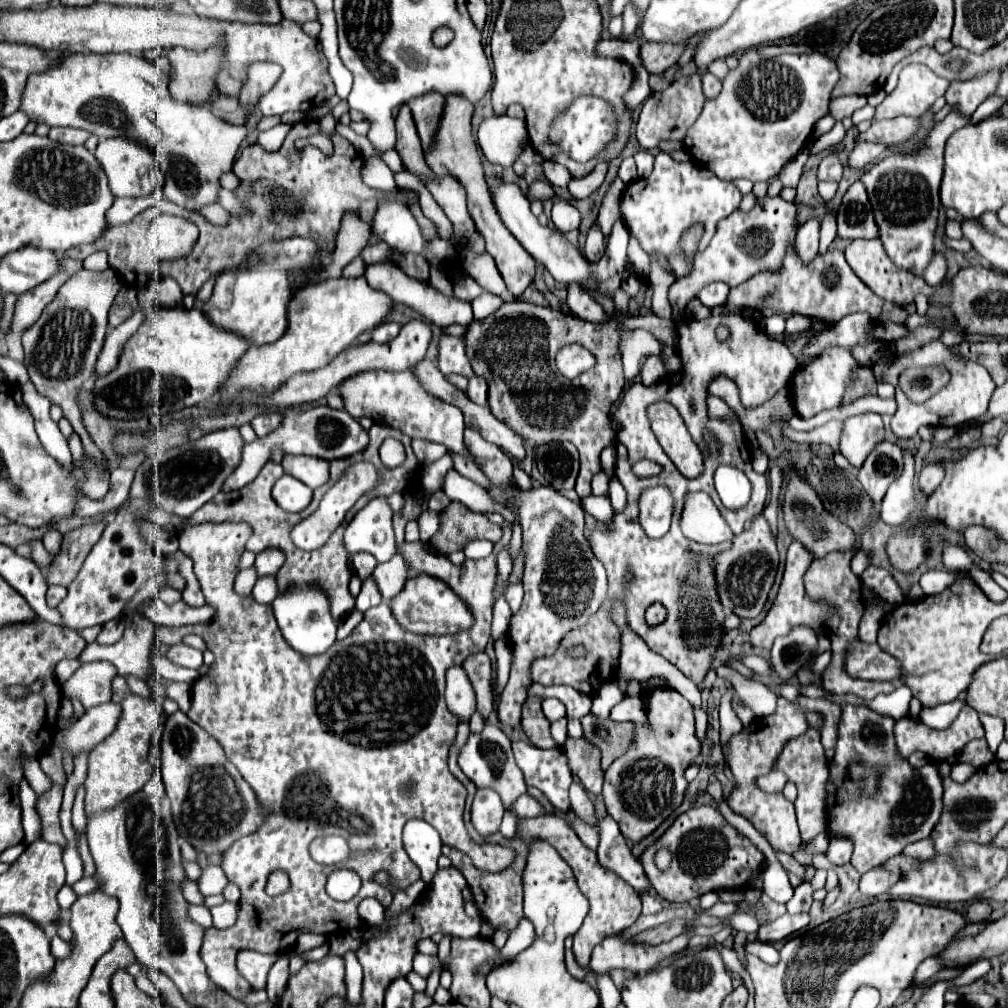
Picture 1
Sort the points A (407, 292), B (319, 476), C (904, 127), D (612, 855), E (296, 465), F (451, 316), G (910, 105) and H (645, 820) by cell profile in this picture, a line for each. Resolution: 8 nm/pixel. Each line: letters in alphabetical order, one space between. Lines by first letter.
A F
B E
C
D
G
H

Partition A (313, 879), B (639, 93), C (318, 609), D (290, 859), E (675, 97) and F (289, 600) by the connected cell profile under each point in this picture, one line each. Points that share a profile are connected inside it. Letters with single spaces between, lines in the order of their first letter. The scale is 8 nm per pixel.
A D
B
C F
E

